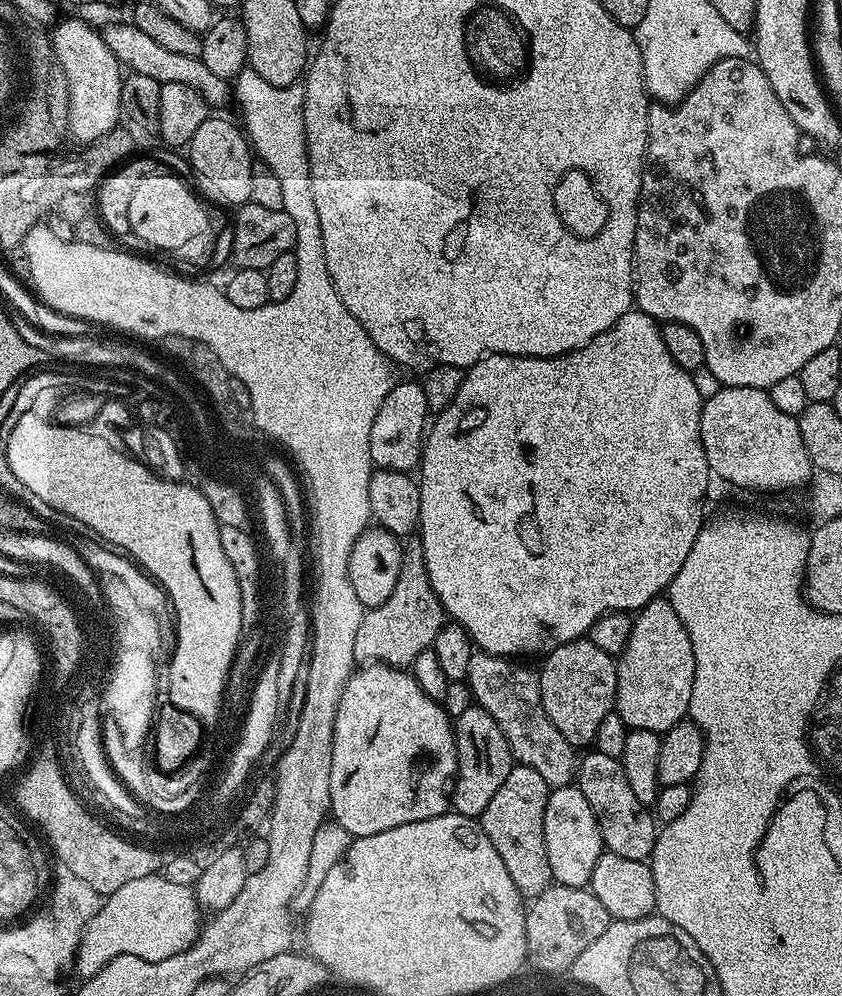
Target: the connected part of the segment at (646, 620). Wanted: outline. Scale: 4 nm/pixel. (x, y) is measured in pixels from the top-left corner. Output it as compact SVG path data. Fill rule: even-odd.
M666 598L651 600L635 613L632 629L624 648L616 660L616 702L614 710L626 722L629 729L650 730L661 734L669 732L679 720L688 716L690 690L694 690L694 650L690 646L690 634L682 626L682 618L674 614L674 606Z

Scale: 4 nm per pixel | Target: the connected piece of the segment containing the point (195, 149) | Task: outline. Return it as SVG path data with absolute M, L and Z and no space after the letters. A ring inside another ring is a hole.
M220 114L209 115L202 126L198 126L194 138L186 146L186 156L190 167L197 177L201 176L212 187L212 192L224 204L239 206L250 201L250 170L254 153L248 137L239 123L231 124Z

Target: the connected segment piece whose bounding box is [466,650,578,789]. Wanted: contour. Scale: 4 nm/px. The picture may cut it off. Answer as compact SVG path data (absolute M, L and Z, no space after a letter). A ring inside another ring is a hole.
M473 651L466 681L472 699L506 734L506 742L516 764L530 766L548 783L549 789L567 788L576 779L578 752L573 744L558 734L558 726L550 722L542 706L540 677L527 668L527 663L517 662L506 656L495 656L489 652Z

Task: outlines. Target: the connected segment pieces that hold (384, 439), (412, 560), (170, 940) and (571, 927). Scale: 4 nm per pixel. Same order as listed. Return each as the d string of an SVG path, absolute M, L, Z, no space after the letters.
M419 381L395 383L390 394L383 399L370 428L370 454L373 465L393 472L413 471L423 456L423 438L429 414L425 390Z
M409 539L403 550L402 570L398 570L394 594L382 606L367 609L362 622L358 622L358 634L354 634L354 658L358 662L379 662L391 668L407 669L418 654L431 649L438 630L446 622L444 607L434 594L434 586L430 586L430 574L426 574L419 539Z
M163 874L126 882L126 886L107 893L98 914L88 923L76 951L74 972L80 978L93 976L106 962L122 954L162 962L162 958L170 958L196 941L202 927L200 915L202 909L196 902L195 891L168 882Z
M552 883L542 894L538 894L527 905L526 919L528 924L528 942L531 944L532 957L543 968L564 968L573 956L590 946L594 938L605 932L606 926L613 922L612 916L598 902L598 898L588 888L575 888Z

